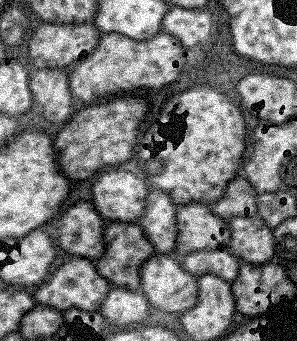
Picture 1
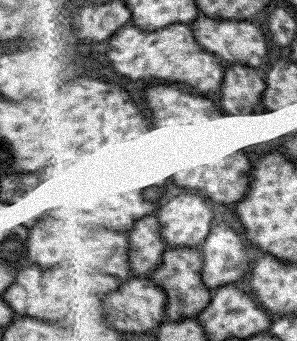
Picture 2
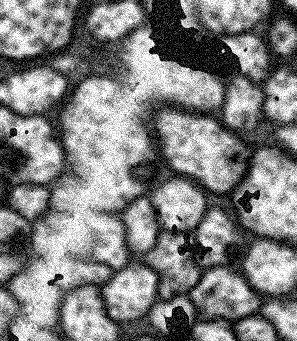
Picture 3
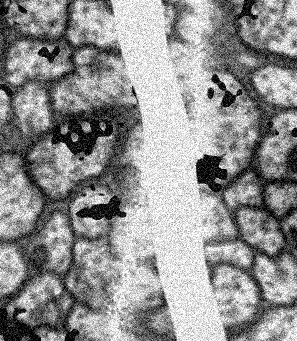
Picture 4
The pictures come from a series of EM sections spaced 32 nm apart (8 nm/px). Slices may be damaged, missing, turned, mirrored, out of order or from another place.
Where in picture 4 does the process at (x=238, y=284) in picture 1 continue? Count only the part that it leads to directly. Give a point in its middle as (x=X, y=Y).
(x=282, y=280)

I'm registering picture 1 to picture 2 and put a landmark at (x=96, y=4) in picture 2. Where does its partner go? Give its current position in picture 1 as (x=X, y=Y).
(x=194, y=11)

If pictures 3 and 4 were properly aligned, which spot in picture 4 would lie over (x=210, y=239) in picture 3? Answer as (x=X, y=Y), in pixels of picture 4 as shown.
(x=61, y=244)

